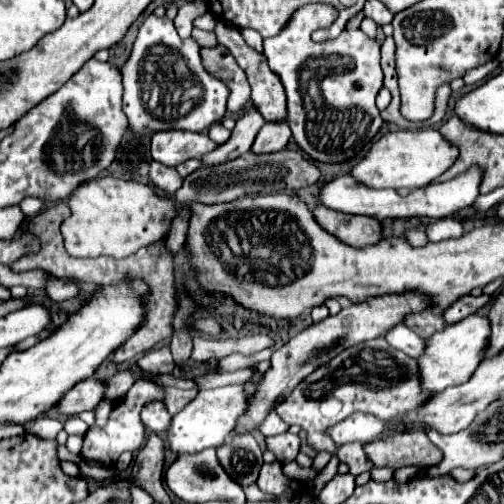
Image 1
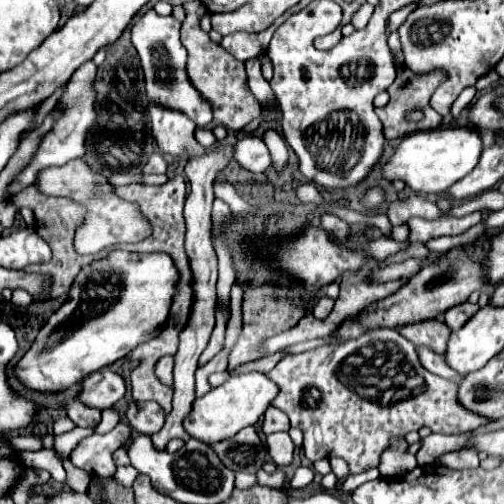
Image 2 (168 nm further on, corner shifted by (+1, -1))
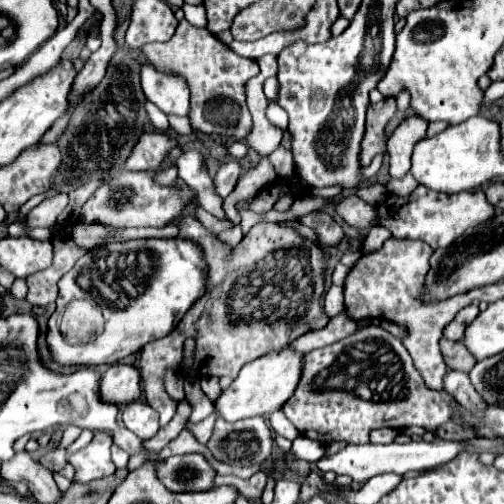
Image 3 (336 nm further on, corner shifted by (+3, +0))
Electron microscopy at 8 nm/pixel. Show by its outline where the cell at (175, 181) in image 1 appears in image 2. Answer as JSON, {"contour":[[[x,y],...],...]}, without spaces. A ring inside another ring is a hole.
{"contour":[[[154,153],[150,157],[150,161],[146,163],[146,167],[144,167],[144,173],[162,173],[162,175],[166,175],[166,171],[168,171],[168,163],[158,153]]]}

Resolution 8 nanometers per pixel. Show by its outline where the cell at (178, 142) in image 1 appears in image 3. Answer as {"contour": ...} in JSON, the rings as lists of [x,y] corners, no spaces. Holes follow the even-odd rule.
{"contour":[[[146,62],[142,64],[142,90],[162,112],[188,116],[190,88],[178,74],[160,72],[154,64]]]}

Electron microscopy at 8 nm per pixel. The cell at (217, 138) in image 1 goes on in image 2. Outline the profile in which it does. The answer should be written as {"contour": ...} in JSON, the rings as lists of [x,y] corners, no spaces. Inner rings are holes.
{"contour":[[[198,127],[196,129],[196,133],[194,133],[194,137],[196,137],[196,141],[200,143],[200,145],[204,145],[204,147],[214,147],[216,145],[216,137],[214,137],[214,133],[212,133],[212,129],[210,127]]]}

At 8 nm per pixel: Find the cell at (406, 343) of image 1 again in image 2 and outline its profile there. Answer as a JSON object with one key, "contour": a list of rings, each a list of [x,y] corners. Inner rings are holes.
{"contour":[[[422,345],[422,347],[416,347],[416,353],[418,353],[418,357],[420,357],[420,363],[422,363],[430,373],[436,373],[436,375],[440,375],[440,377],[444,377],[444,379],[450,379],[450,381],[454,381],[454,383],[460,383],[460,381],[462,381],[462,377],[460,377],[458,373],[454,373],[454,371],[446,365],[446,361],[444,361],[442,355],[432,353],[432,349],[424,349],[424,345]]]}

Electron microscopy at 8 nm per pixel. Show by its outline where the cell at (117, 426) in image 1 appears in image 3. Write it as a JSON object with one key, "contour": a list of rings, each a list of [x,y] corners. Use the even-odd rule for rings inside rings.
{"contour":[[[94,432],[92,442],[70,458],[70,464],[76,470],[74,482],[88,484],[92,480],[114,474],[116,466],[110,460],[110,444],[112,438],[106,432]]]}

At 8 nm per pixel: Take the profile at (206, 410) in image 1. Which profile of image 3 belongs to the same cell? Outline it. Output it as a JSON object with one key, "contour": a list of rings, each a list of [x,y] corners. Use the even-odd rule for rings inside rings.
{"contour":[[[290,346],[282,350],[270,350],[240,370],[232,386],[226,388],[216,400],[216,410],[224,416],[226,422],[238,422],[250,416],[270,416],[272,412],[280,410],[282,404],[286,404],[286,400],[294,394],[294,388],[302,378],[302,364],[304,354]]]}

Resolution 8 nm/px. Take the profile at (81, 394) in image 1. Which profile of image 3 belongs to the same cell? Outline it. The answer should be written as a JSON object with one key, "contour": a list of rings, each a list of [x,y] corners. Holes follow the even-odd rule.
{"contour":[[[112,364],[102,376],[100,394],[114,404],[130,404],[140,398],[140,368],[136,364]]]}

